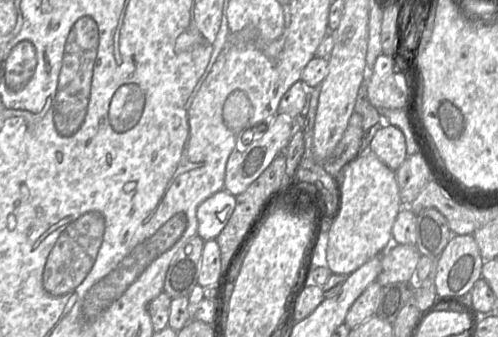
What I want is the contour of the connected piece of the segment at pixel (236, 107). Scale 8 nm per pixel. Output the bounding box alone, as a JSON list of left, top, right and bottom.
[222,90,252,140]

